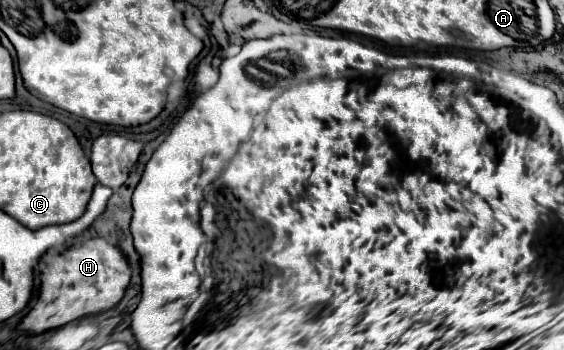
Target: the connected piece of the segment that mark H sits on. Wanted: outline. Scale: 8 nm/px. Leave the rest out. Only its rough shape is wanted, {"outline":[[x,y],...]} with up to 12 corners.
{"outline":[[104,239],[42,263],[20,323],[42,333],[122,299],[128,261]]}

